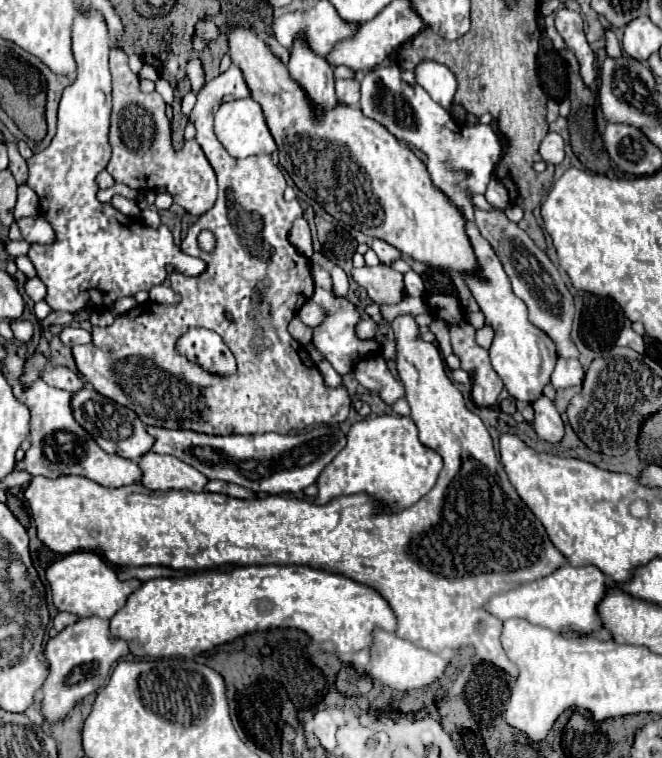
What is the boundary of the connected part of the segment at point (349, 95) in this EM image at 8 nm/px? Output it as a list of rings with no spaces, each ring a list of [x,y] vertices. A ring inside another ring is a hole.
[[[338,79],[336,97],[342,105],[358,105],[360,101],[360,83],[358,79]]]

